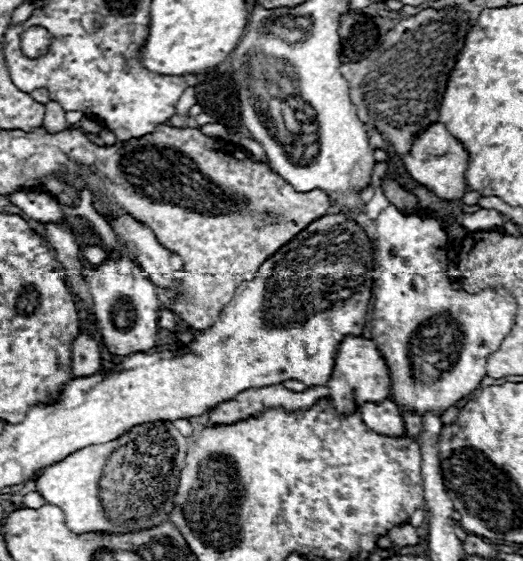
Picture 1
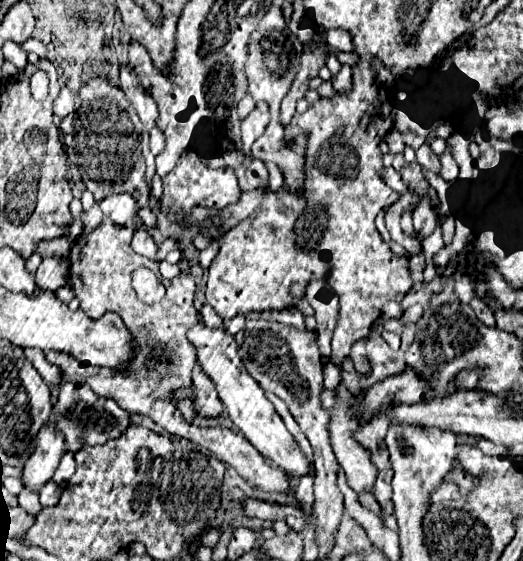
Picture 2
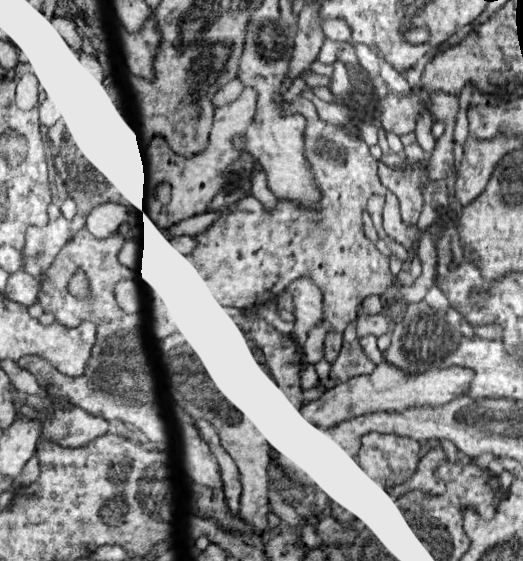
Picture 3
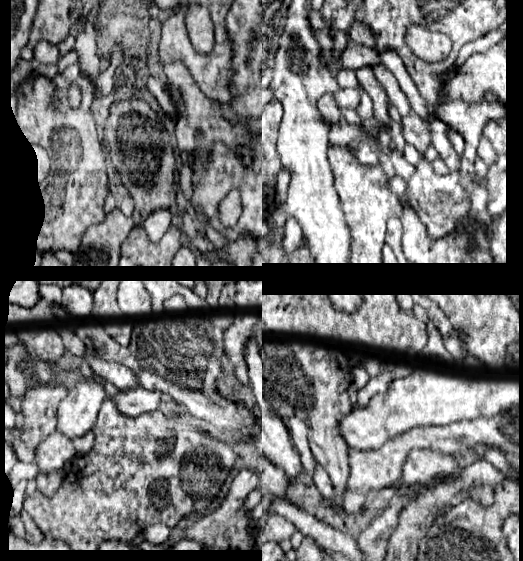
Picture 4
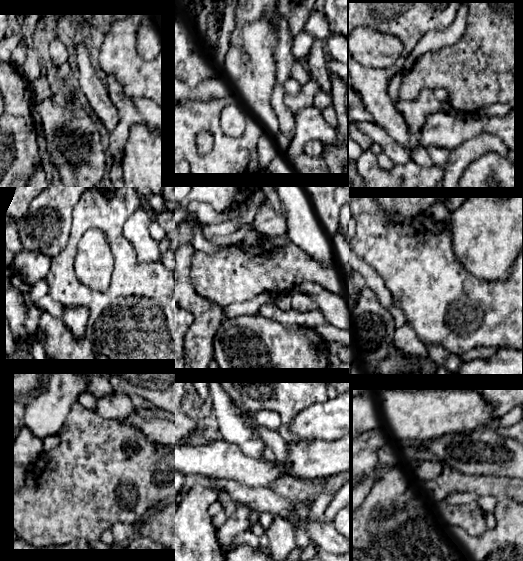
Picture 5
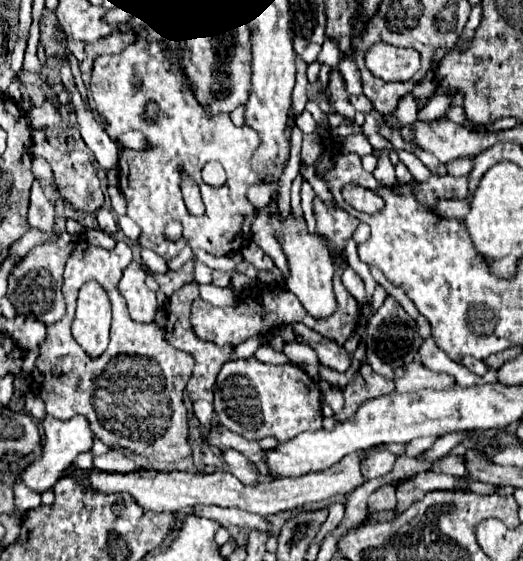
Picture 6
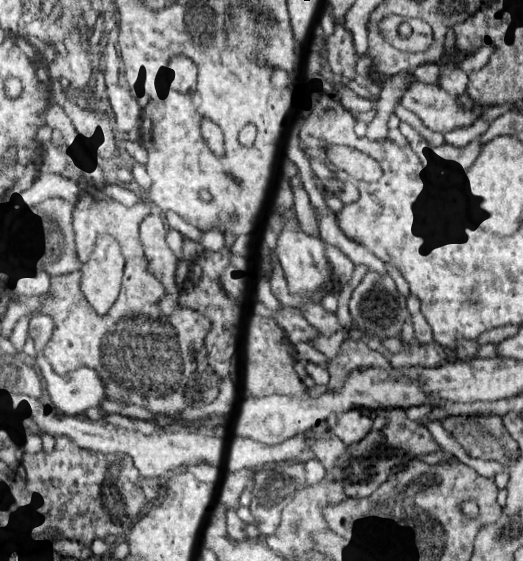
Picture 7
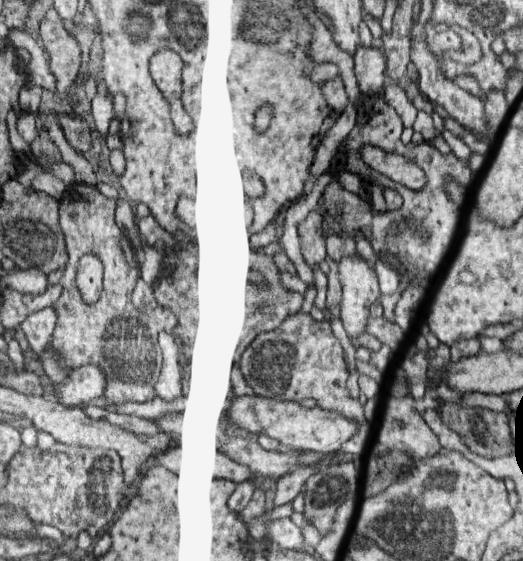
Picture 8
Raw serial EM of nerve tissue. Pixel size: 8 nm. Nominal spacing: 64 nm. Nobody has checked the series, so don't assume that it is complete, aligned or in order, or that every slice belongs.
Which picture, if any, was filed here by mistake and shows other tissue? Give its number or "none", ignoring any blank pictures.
1

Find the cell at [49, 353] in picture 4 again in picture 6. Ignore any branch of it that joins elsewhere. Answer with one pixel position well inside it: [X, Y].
[7, 387]

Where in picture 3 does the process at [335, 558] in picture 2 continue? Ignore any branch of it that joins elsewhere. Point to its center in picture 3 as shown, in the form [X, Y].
[285, 554]

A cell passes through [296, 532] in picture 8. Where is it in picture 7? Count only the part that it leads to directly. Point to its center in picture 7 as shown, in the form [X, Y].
[237, 528]

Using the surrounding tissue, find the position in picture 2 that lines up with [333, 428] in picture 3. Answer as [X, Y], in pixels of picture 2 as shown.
[365, 427]

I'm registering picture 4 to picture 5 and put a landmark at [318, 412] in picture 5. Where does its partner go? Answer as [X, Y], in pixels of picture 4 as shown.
[346, 420]

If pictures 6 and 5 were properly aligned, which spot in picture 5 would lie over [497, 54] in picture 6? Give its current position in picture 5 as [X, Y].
[488, 40]

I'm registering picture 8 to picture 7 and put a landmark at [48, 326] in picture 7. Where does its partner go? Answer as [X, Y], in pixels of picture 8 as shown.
[43, 327]

